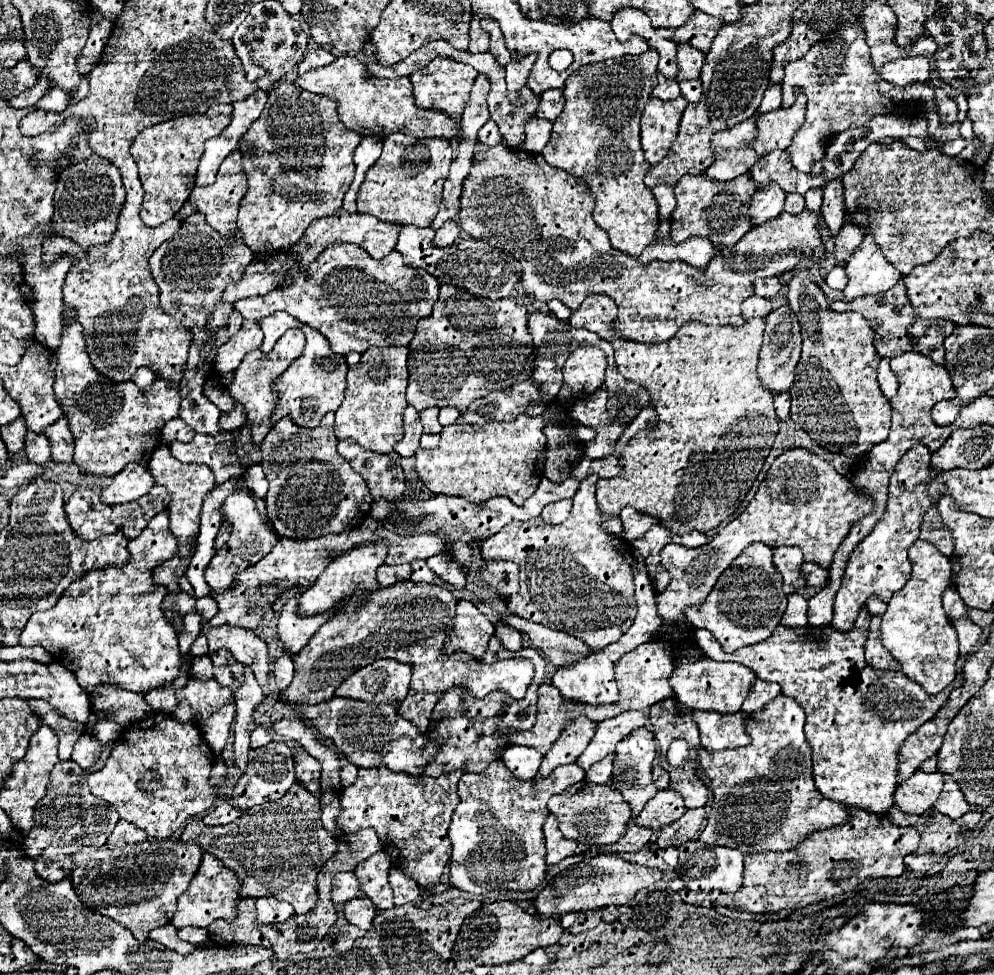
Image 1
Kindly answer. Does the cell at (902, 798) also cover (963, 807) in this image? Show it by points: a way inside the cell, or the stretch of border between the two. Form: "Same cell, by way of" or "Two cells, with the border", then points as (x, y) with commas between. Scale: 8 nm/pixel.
Two cells, with the border (933, 808), (934, 803), (936, 803), (936, 801), (939, 799), (940, 793), (943, 789), (944, 774)

